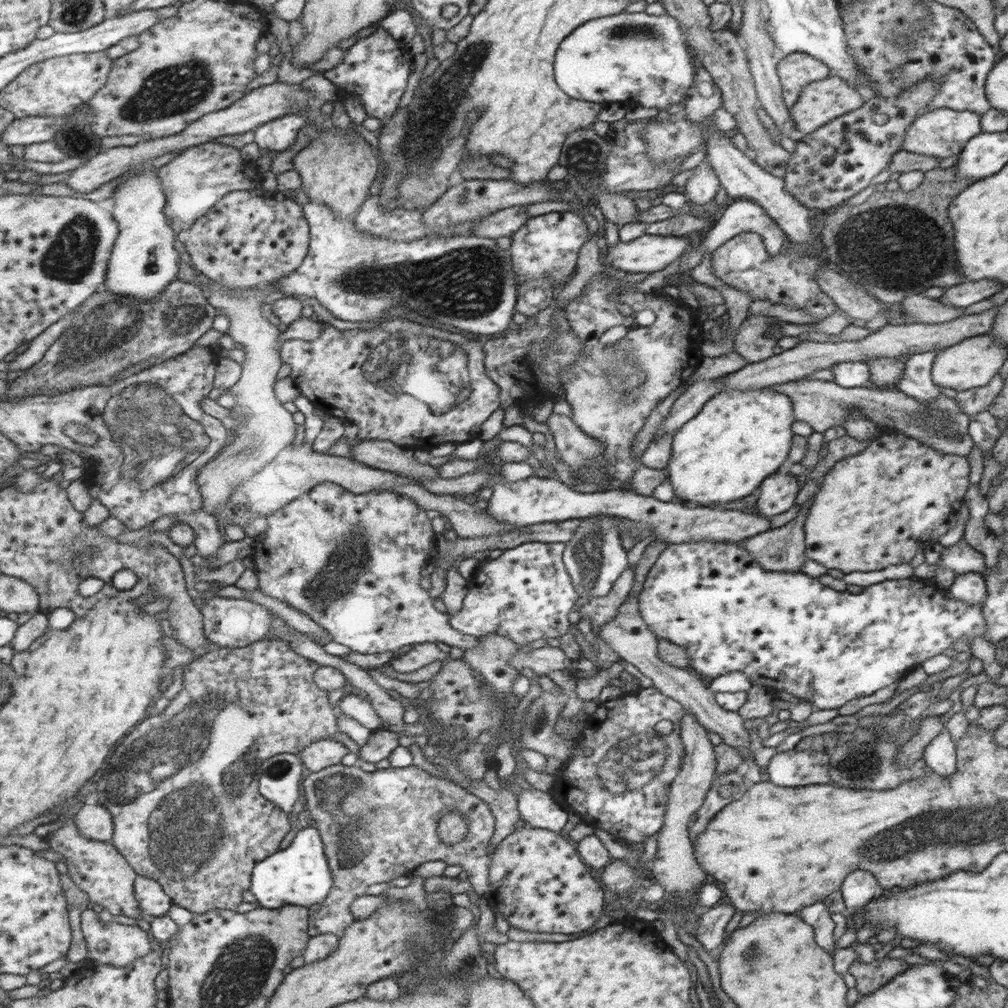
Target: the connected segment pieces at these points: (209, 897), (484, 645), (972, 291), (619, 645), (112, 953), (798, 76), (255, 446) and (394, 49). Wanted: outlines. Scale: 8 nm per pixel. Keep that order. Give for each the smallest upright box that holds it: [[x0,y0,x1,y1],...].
[[94,639,340,914],[461,632,519,699],[938,279,1003,308],[598,592,749,759],[81,909,156,967],[776,62,829,109],[196,270,297,515],[324,26,405,121]]

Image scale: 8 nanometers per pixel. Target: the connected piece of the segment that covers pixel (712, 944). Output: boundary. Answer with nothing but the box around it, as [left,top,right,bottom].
[695,903,736,952]

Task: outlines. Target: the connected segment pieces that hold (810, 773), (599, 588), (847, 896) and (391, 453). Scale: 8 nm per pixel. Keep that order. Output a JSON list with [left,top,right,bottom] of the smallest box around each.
[[766,748,829,787],[562,514,627,598],[841,869,879,913],[351,437,438,481]]

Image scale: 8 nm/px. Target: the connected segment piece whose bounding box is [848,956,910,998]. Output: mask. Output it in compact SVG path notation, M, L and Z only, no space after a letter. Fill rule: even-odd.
M885 956L879 958L879 960L874 959L871 964L863 964L863 962L857 960L849 968L848 976L860 998L881 989L891 979L895 979L896 975L901 975L901 973L907 971L909 966L898 958Z

